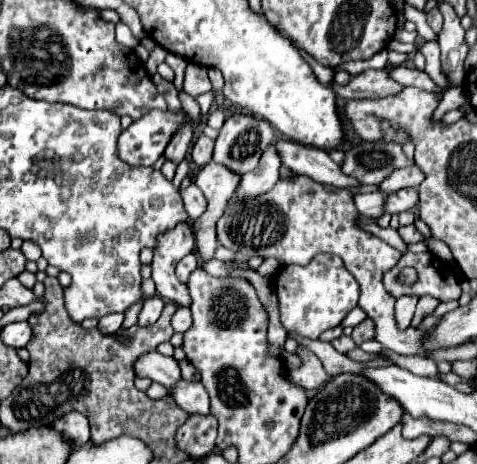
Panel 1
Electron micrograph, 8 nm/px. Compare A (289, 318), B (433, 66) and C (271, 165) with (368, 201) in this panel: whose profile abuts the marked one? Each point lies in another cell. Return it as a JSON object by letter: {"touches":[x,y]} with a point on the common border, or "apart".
{"A":"apart","B":"apart","C":"apart"}

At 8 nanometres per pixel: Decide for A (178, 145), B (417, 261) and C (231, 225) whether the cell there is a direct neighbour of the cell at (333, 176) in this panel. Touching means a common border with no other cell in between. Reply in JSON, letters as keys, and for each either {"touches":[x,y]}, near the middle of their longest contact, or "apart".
{"A":"apart","B":"apart","C":{"touches":[310,177]}}

